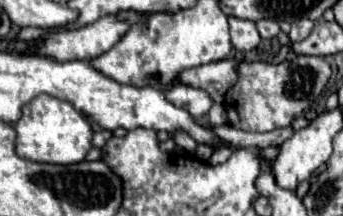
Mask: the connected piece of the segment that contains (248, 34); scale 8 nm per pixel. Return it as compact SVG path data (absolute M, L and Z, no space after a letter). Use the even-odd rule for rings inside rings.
M231 16L229 30L231 30L231 44L241 52L257 48L259 40L261 40L259 32L255 28L255 22L251 22L251 20L241 20L241 18Z

